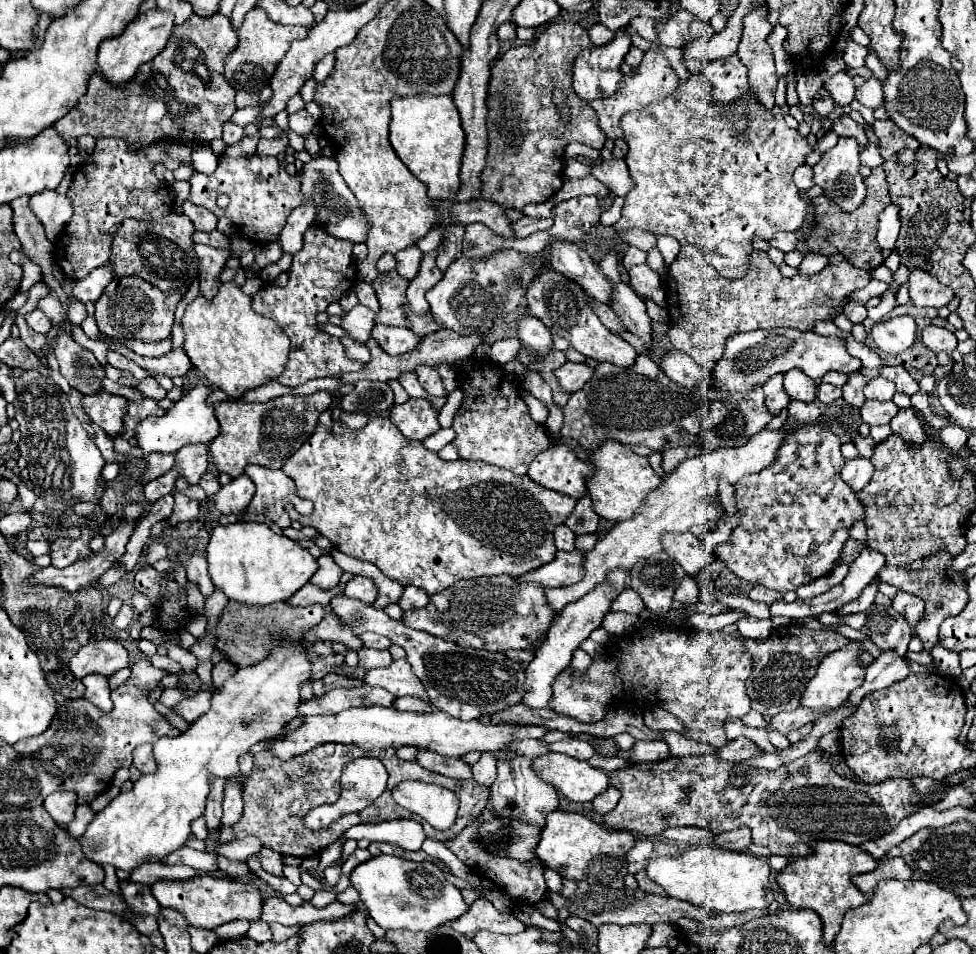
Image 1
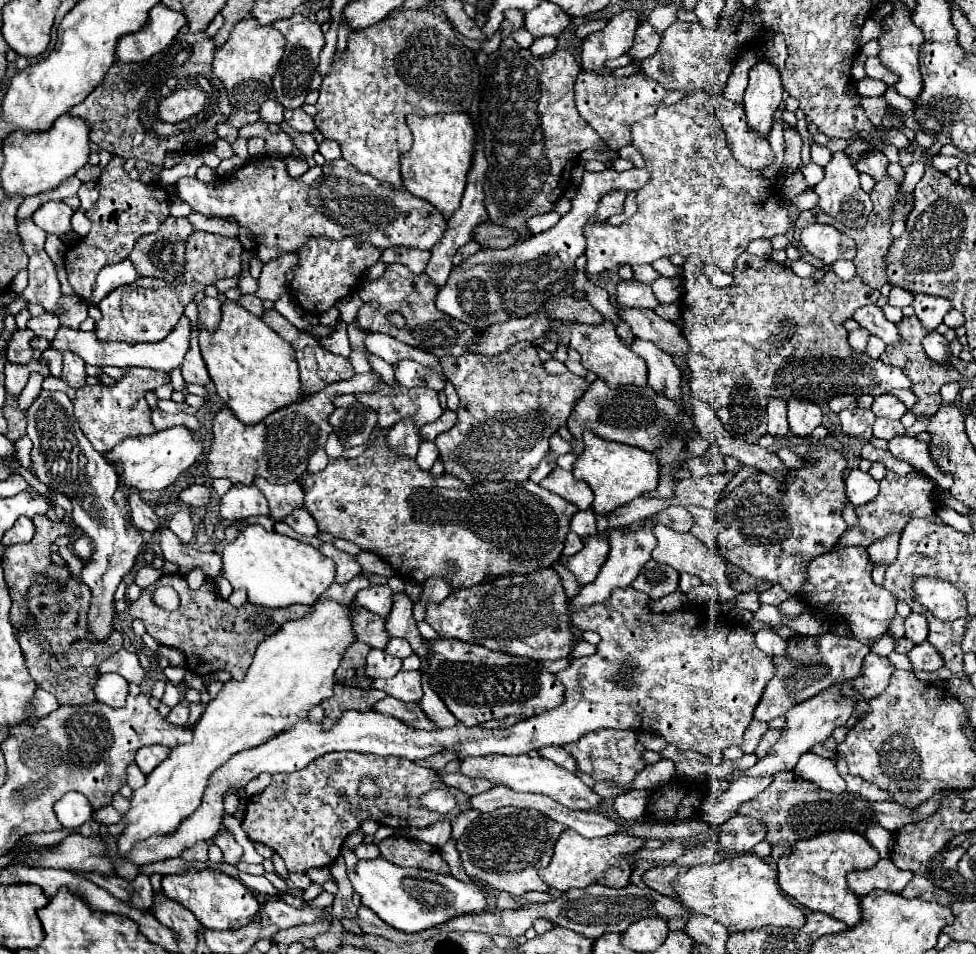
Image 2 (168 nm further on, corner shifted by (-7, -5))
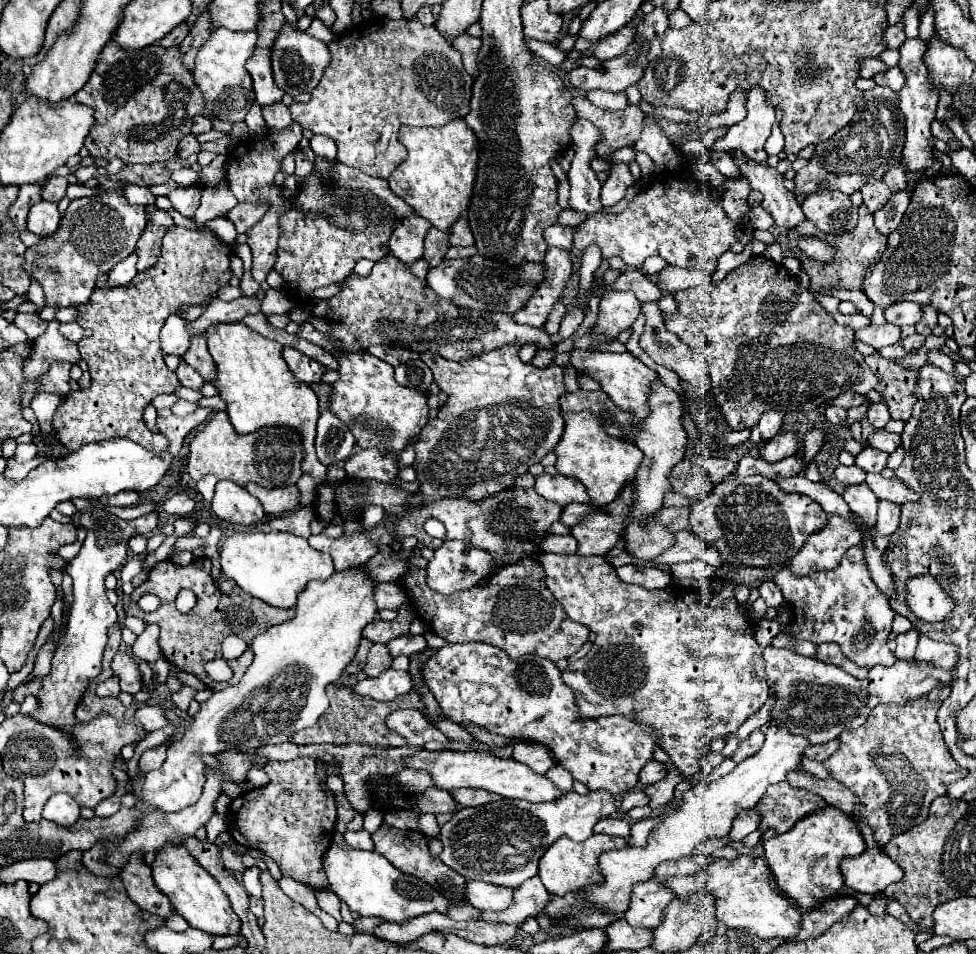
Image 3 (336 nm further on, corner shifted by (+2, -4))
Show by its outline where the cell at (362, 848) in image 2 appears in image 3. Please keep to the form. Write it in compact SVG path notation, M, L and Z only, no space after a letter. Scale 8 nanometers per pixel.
M365 830L359 832L345 832L345 842L351 848L359 848L359 850L373 850L373 840L371 834Z

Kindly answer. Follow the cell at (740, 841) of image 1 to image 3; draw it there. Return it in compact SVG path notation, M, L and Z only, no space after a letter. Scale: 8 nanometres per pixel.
M743 810L735 820L733 820L733 828L727 836L729 842L741 842L747 834L751 834L753 830L757 830L759 826L759 814L755 810Z

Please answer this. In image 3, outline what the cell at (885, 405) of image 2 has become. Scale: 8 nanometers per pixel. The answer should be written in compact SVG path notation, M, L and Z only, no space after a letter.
M885 402L879 404L871 404L867 410L867 418L873 424L873 428L883 428L891 418L889 418L889 408L885 406Z

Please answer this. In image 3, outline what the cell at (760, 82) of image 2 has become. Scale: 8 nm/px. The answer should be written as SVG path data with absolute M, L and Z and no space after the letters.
M761 88L747 90L747 116L729 126L727 134L719 138L713 150L741 150L755 162L765 162L765 142L771 134L771 126L775 122L773 104L767 102L767 96Z

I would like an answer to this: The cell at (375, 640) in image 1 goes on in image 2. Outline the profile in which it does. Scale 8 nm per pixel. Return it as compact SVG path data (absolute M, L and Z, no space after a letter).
M392 637L390 643L388 643L388 647L386 647L386 653L404 659L404 657L410 657L410 655L412 655L412 647L410 647L410 643L408 643L406 639L396 639L396 637Z

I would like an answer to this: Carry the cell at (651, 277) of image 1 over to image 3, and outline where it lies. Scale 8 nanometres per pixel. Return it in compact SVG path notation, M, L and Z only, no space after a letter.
M609 290L601 298L599 320L595 324L595 330L615 338L619 332L631 328L631 324L639 314L641 314L641 302L633 292Z

